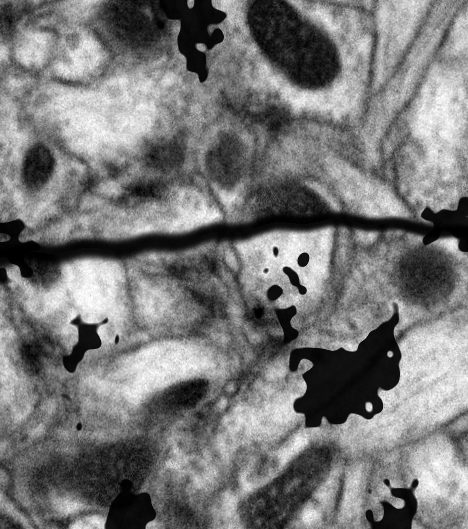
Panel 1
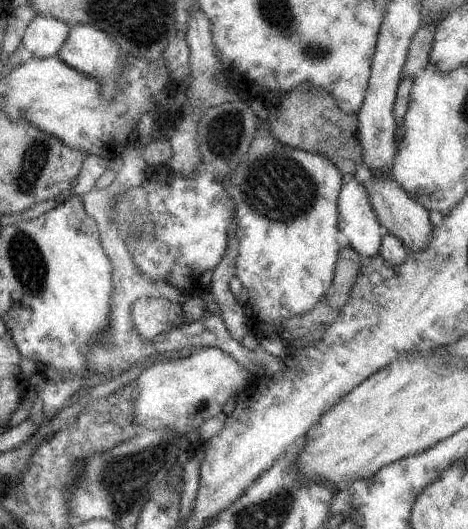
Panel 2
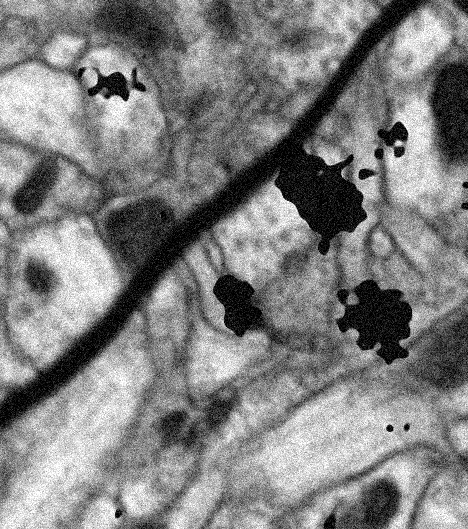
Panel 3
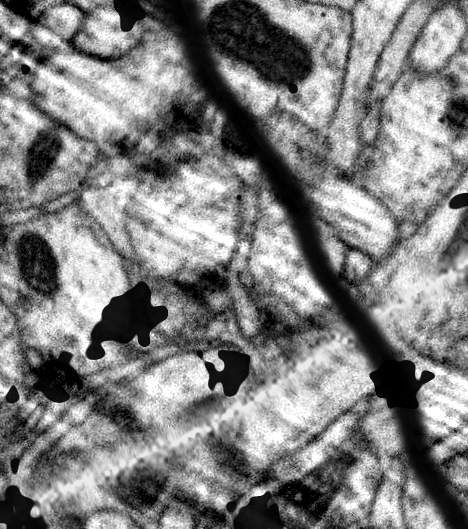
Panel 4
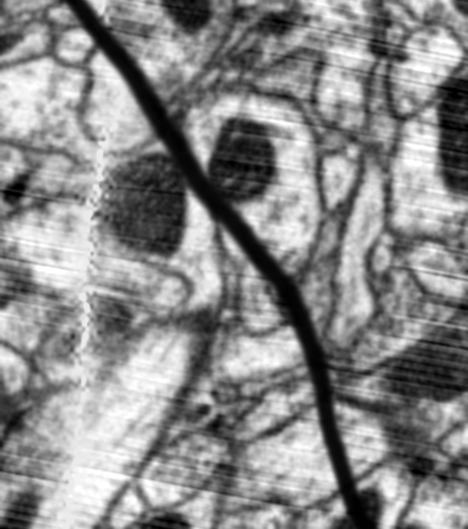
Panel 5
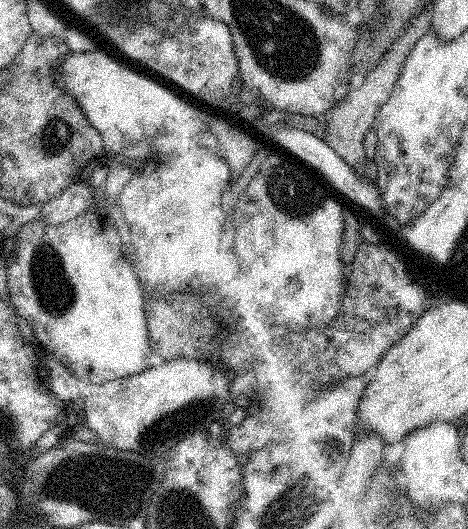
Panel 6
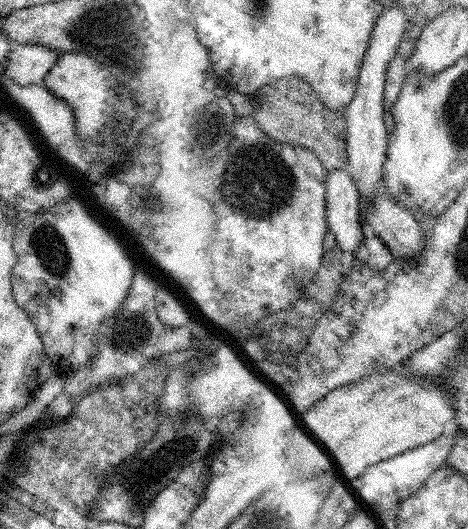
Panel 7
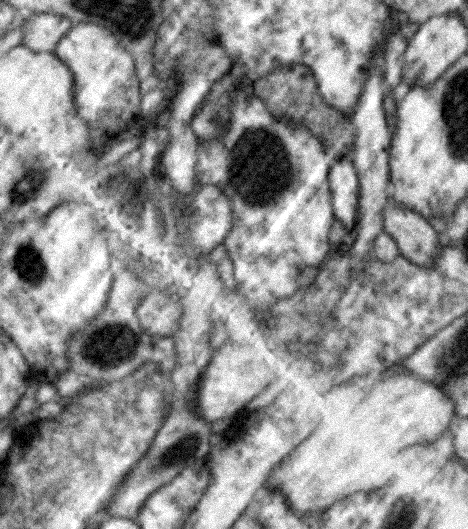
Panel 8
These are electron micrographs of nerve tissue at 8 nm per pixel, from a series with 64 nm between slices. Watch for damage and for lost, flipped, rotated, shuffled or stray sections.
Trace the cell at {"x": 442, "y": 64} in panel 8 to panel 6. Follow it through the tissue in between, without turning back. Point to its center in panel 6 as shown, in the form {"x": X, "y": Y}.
{"x": 455, "y": 10}

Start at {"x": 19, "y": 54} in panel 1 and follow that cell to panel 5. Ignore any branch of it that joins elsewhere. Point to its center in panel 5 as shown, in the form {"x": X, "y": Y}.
{"x": 74, "y": 47}

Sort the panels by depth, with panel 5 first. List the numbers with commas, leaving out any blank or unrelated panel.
5, 3, 8, 7, 2, 4, 1, 6

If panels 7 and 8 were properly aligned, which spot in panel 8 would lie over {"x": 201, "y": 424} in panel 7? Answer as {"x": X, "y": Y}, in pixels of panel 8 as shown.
{"x": 194, "y": 431}

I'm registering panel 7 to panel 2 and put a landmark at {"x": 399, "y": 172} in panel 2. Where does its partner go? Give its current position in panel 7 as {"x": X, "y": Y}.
{"x": 386, "y": 170}

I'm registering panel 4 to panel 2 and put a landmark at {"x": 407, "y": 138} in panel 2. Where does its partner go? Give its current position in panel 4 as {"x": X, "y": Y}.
{"x": 380, "y": 151}

